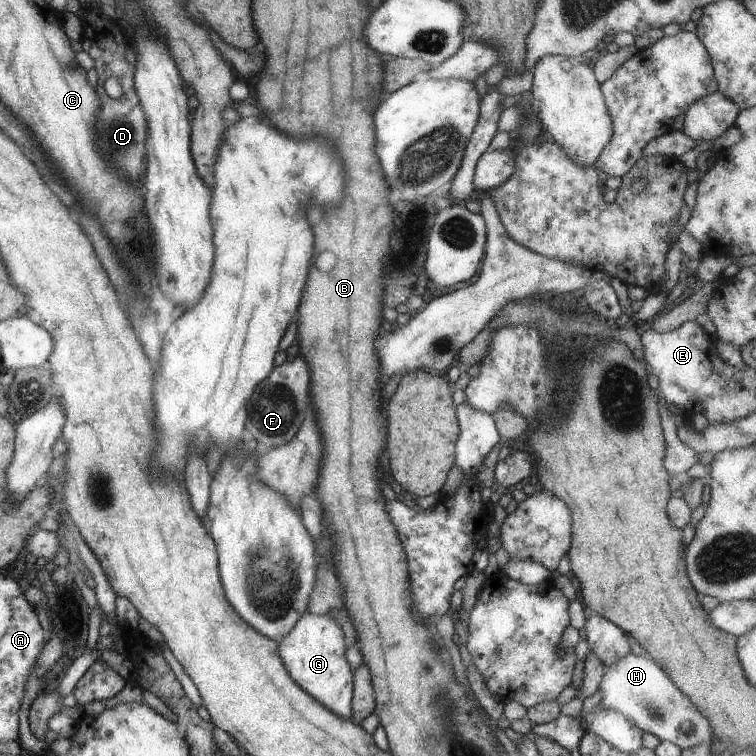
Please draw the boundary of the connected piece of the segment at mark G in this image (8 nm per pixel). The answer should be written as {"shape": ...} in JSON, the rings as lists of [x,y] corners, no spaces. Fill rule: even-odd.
{"shape":[[[305,611],[277,643],[279,658],[293,682],[329,712],[350,719],[352,673],[345,660],[347,640],[334,618],[327,614],[307,614]]]}

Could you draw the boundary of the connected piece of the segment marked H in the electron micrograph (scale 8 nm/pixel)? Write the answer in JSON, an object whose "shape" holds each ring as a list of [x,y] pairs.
{"shape":[[[625,654],[615,664],[603,667],[602,672],[603,676],[598,684],[601,706],[621,712],[635,726],[639,726],[641,732],[649,732],[660,741],[669,741],[680,749],[714,742],[707,718],[697,711],[687,696],[679,692],[667,674],[661,670],[661,666],[651,660],[651,657],[646,654]]]}

